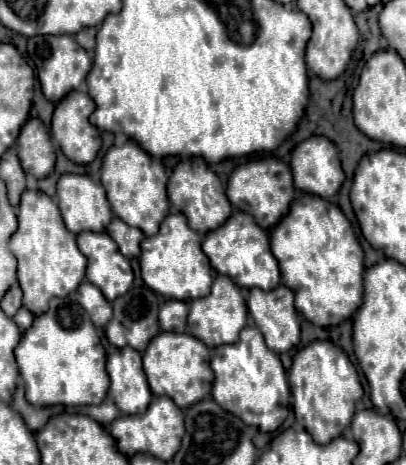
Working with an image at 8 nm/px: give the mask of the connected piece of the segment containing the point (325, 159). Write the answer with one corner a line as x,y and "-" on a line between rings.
314,135
298,143
290,159
294,185
300,191
332,199
344,183
344,171
338,149
322,135

